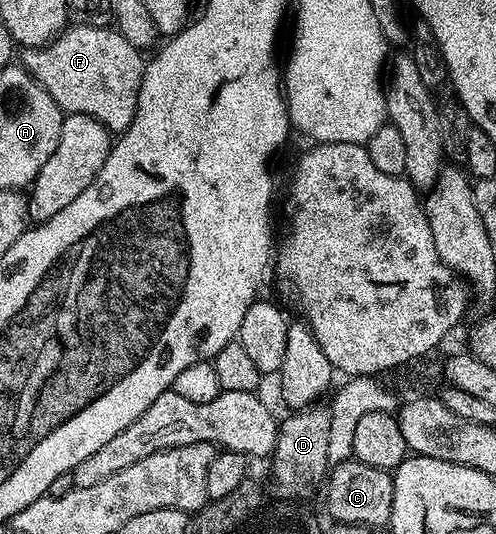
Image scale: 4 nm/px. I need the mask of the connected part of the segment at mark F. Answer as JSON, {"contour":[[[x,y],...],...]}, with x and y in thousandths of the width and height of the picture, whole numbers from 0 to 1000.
{"contour":[[[190,43],[157,45],[165,47],[143,45],[93,84],[46,90],[42,127],[105,178],[127,213],[192,219],[224,251],[248,249],[274,208],[290,127],[288,101],[228,51],[204,54],[198,47],[181,47]]]}

